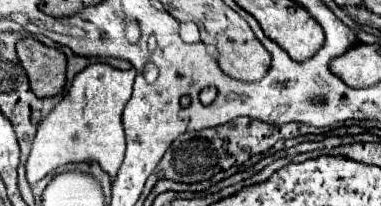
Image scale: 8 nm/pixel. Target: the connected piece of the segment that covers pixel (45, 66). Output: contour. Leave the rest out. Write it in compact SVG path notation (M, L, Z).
M36 38L16 42L16 54L28 74L30 88L38 98L48 98L64 88L66 56L58 48L44 46Z

